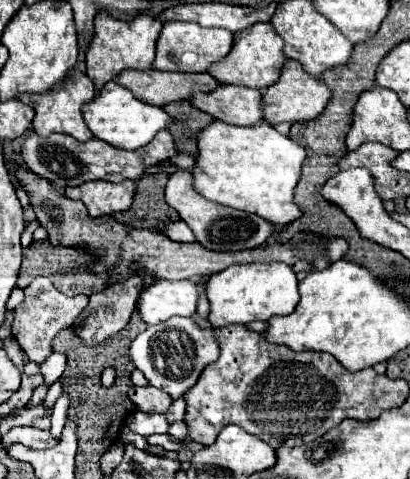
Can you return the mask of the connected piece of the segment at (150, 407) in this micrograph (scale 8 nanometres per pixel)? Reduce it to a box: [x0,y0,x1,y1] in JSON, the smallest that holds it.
[129,385,173,413]

